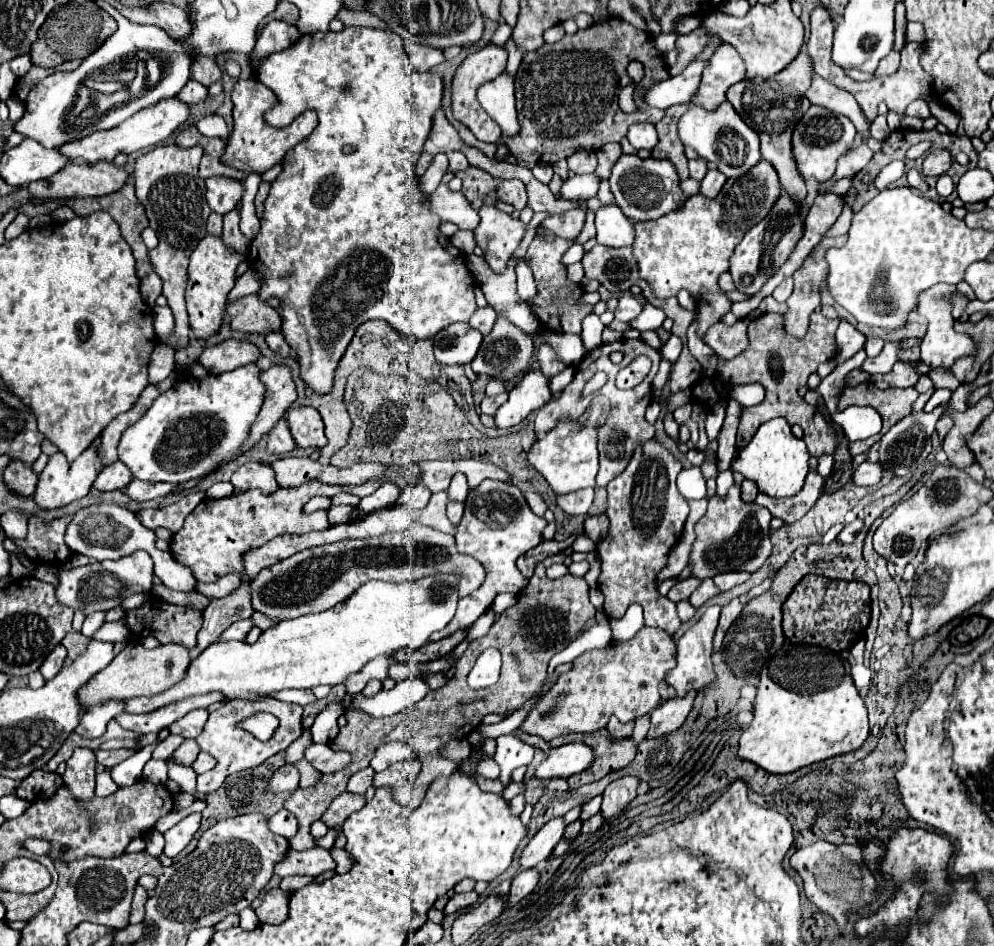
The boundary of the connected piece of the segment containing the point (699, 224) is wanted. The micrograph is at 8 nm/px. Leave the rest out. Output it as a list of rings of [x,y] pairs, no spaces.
[[[760,160],[744,178],[730,178],[716,198],[694,194],[686,198],[680,210],[672,210],[654,222],[634,222],[636,240],[632,252],[640,278],[648,282],[652,294],[660,300],[674,298],[680,290],[688,290],[698,302],[696,322],[702,340],[708,328],[720,322],[732,308],[732,300],[718,286],[720,274],[728,272],[736,244],[770,212],[778,196],[778,174],[766,160]]]

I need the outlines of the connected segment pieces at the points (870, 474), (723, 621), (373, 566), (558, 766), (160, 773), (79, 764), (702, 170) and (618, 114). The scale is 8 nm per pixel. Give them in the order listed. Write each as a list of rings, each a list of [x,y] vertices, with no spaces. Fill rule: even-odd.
[[[862,462],[856,470],[854,470],[854,478],[852,482],[858,484],[858,486],[872,486],[876,482],[880,482],[882,478],[882,466],[878,462]]]
[[[734,598],[730,604],[726,604],[726,606],[722,608],[722,612],[720,612],[720,622],[718,622],[718,628],[716,628],[716,634],[714,634],[714,650],[720,650],[726,630],[728,630],[730,624],[738,618],[738,614],[742,612],[742,608],[744,608],[744,602],[742,602],[740,598]]]
[[[412,524],[406,532],[394,532],[394,534],[384,534],[378,538],[364,538],[364,540],[342,540],[336,544],[326,544],[326,546],[316,546],[302,550],[270,568],[264,568],[254,580],[252,580],[252,606],[254,610],[274,618],[274,620],[286,620],[286,618],[298,618],[310,612],[322,612],[328,610],[346,598],[350,598],[362,584],[370,580],[384,580],[384,582],[412,582],[420,580],[428,574],[456,574],[460,578],[458,582],[458,594],[468,596],[472,594],[482,582],[484,582],[484,568],[478,560],[472,556],[462,556],[456,550],[454,536],[440,534],[438,530],[432,530],[428,526]]]
[[[566,744],[552,748],[544,762],[534,770],[534,776],[542,780],[570,778],[572,774],[586,770],[592,764],[592,758],[592,750],[586,744]]]
[[[152,758],[144,766],[144,778],[154,782],[154,784],[166,784],[166,780],[168,780],[166,772],[168,772],[166,770],[166,762],[162,762],[162,760],[154,760]]]
[[[76,748],[72,758],[68,760],[64,776],[66,788],[78,798],[78,800],[92,800],[94,798],[94,788],[96,788],[96,758],[94,750],[90,748]]]
[[[698,158],[698,160],[690,160],[690,178],[694,180],[702,180],[706,176],[706,160]]]
[[[610,18],[604,24],[590,26],[588,30],[580,30],[572,36],[564,36],[556,44],[544,44],[540,50],[530,52],[522,58],[520,70],[516,74],[516,108],[518,108],[518,122],[520,132],[514,138],[508,138],[506,144],[512,148],[514,154],[526,158],[532,164],[554,164],[556,160],[568,158],[578,150],[596,152],[608,142],[620,142],[628,126],[636,122],[652,122],[656,124],[664,112],[662,110],[638,110],[636,114],[624,114],[618,108],[618,92],[626,86],[626,66],[630,60],[638,60],[644,64],[646,84],[654,84],[664,80],[668,74],[664,70],[664,56],[654,48],[650,36],[636,30],[632,24],[624,22],[622,18]]]

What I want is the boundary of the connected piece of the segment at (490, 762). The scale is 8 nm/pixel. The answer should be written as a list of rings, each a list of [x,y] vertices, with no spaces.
[[[485,759],[478,763],[476,773],[485,778],[495,780],[500,775],[500,768],[493,759]]]

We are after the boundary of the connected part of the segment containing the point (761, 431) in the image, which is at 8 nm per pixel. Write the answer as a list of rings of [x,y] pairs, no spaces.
[[[772,418],[764,422],[754,434],[754,438],[748,442],[748,446],[742,448],[736,458],[732,458],[730,470],[740,472],[748,480],[754,480],[760,492],[784,498],[794,496],[804,484],[804,478],[808,474],[808,458],[810,454],[806,450],[804,440],[798,440],[792,434],[790,424],[784,418]]]

